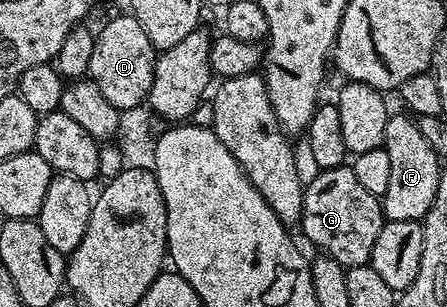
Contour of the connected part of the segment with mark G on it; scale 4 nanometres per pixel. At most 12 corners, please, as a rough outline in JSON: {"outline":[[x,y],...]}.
{"outline":[[346,165],[303,191],[303,233],[344,267],[370,262],[385,218]]}

